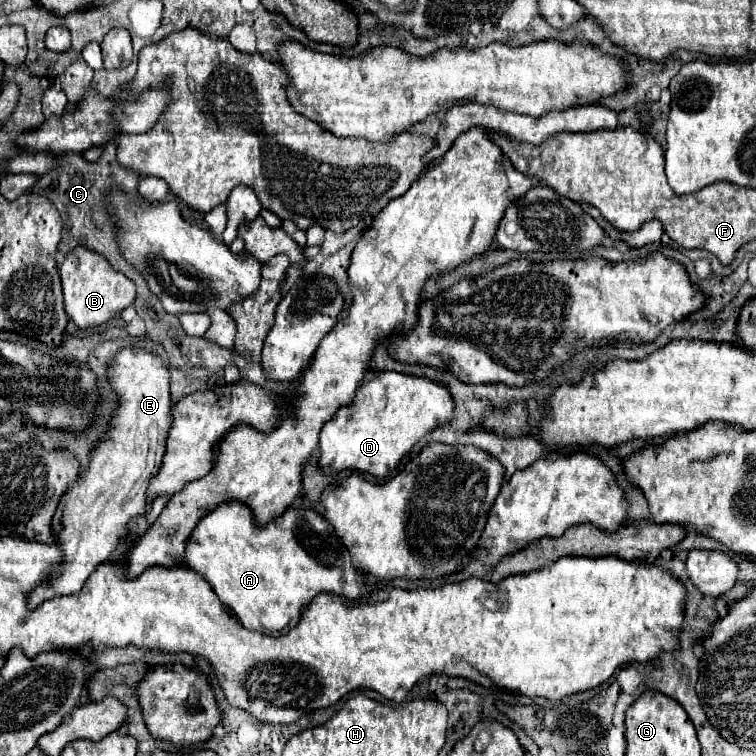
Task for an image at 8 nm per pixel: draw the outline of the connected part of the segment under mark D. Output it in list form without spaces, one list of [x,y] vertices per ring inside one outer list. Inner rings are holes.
[[[380,372],[376,378],[366,380],[358,390],[356,398],[350,406],[342,406],[332,420],[328,420],[320,432],[320,466],[326,474],[338,474],[342,470],[362,470],[374,476],[392,474],[400,460],[412,450],[412,446],[430,430],[440,426],[440,422],[452,416],[452,396],[448,396],[446,388],[440,384],[432,384],[432,380],[414,378],[398,372]]]

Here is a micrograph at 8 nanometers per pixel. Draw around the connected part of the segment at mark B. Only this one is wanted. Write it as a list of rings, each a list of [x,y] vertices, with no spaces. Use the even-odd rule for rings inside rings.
[[[78,246],[66,254],[66,260],[60,266],[60,276],[66,312],[80,328],[100,326],[112,320],[116,314],[128,308],[136,296],[136,286],[132,280],[128,280],[122,272],[116,272],[102,254],[84,246]]]

